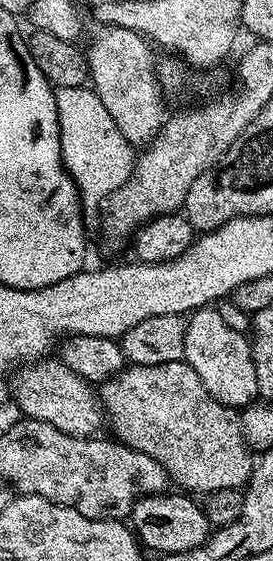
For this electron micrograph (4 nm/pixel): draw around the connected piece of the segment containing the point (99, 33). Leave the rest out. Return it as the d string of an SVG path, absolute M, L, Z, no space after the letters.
M98 23L95 31L90 35L90 47L86 51L86 63L90 66L89 82L93 91L104 101L104 109L112 113L112 121L116 121L116 129L124 133L124 137L131 145L146 145L162 129L162 124L168 118L168 110L162 104L163 88L158 81L156 58L150 50L151 44L143 35L132 29L124 29L120 25Z

